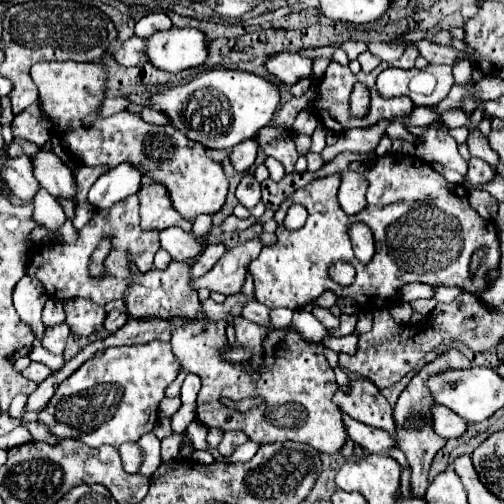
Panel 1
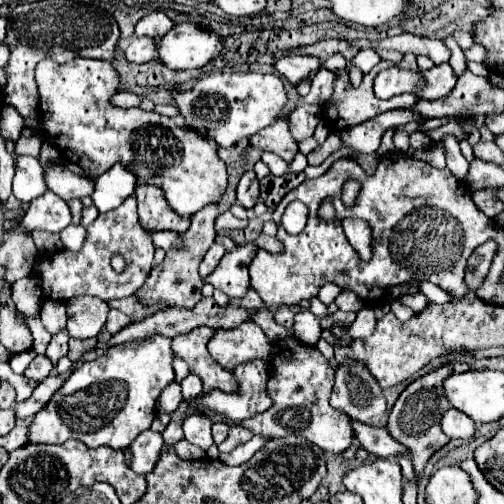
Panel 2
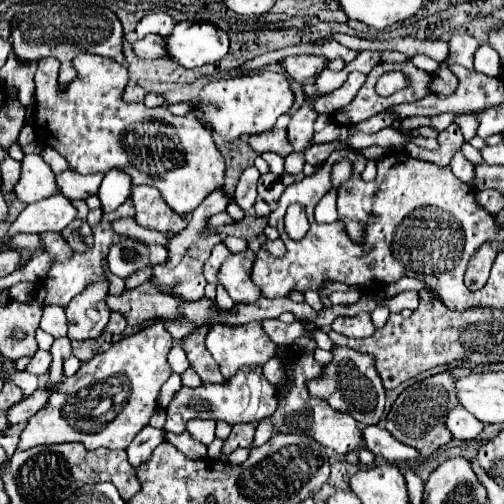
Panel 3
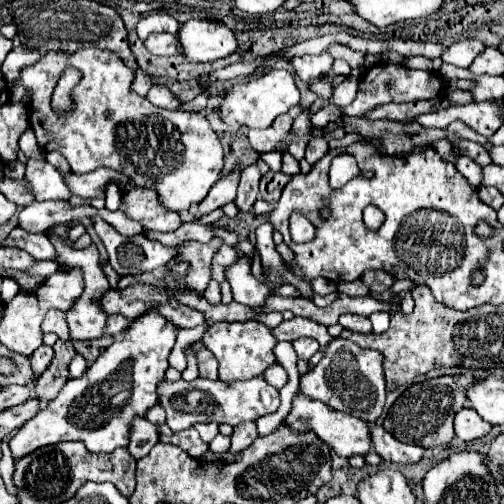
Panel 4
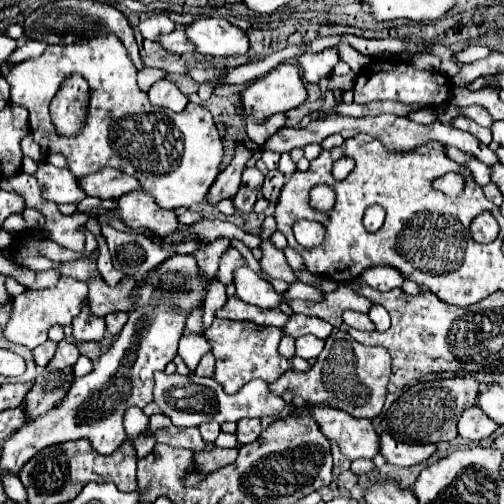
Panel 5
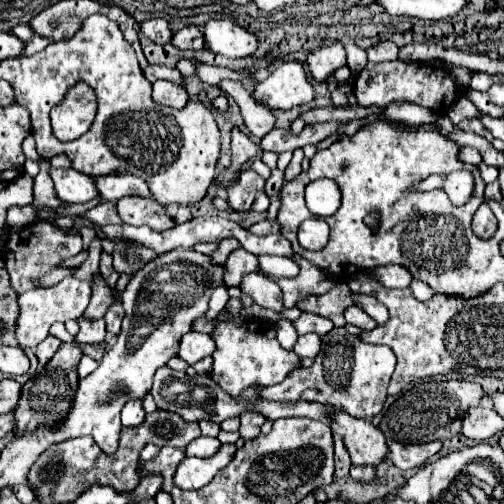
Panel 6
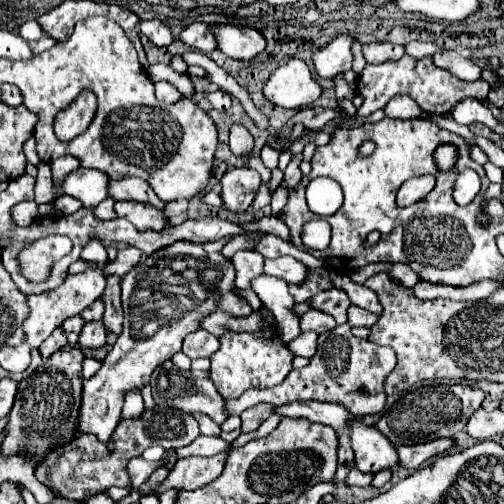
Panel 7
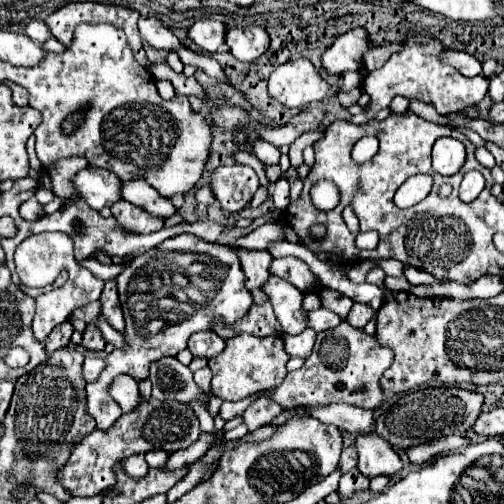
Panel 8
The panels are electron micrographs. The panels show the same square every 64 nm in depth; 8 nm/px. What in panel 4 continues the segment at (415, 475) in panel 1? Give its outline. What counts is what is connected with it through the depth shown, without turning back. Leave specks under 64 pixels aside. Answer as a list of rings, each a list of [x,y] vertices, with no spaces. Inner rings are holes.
[[[454,374],[454,376],[440,376],[434,380],[424,380],[406,388],[398,400],[392,404],[388,416],[384,418],[382,426],[400,442],[418,444],[422,448],[434,448],[440,444],[450,444],[454,438],[454,414],[468,406],[466,388],[472,384],[470,374]]]

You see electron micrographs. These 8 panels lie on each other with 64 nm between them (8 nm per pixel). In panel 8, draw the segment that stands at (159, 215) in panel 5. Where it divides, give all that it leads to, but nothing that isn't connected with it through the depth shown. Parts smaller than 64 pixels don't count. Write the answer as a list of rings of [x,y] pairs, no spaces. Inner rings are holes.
[[[118,200],[112,206],[112,214],[126,230],[130,230],[134,234],[150,234],[150,232],[156,232],[164,226],[164,218],[152,216],[152,214],[144,212],[142,208],[128,204],[126,200]]]

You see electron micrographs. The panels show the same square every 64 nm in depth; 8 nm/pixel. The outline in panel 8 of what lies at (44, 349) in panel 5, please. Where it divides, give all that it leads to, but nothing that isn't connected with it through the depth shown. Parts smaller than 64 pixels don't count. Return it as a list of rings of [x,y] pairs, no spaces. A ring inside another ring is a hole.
[[[68,322],[60,324],[46,340],[44,340],[44,348],[48,354],[52,354],[58,348],[64,348],[70,344],[70,336],[72,336],[72,326]]]

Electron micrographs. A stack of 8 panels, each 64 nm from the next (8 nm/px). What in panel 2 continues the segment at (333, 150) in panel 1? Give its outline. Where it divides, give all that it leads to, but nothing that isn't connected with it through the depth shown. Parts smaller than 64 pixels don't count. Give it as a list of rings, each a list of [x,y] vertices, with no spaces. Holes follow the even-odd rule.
[[[392,110],[392,112],[384,112],[360,126],[352,126],[340,132],[342,142],[358,152],[358,154],[372,154],[378,150],[380,146],[380,138],[386,130],[408,124],[408,122],[422,122],[424,118],[418,112],[412,110]]]

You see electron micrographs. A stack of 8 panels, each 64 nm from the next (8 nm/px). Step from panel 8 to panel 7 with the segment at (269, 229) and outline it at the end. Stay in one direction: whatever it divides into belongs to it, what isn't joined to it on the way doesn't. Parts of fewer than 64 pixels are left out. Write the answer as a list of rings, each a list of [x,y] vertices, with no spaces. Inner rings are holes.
[[[256,232],[252,238],[244,238],[244,236],[234,236],[234,238],[230,238],[230,240],[226,242],[226,246],[222,248],[222,256],[224,256],[224,258],[232,258],[232,254],[238,252],[238,250],[250,250],[252,244],[254,244],[260,236],[262,236],[262,234]]]

